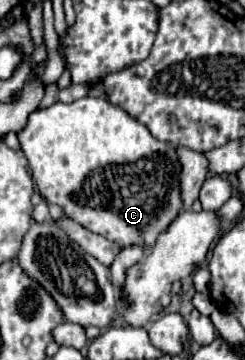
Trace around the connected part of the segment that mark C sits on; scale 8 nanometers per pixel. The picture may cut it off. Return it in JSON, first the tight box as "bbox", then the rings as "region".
{"bbox":[17,96,183,248],"region":[[[85,96],[69,104],[55,102],[45,110],[35,110],[17,136],[41,196],[49,204],[57,204],[65,216],[73,218],[87,230],[117,242],[121,248],[153,248],[159,234],[165,232],[183,210],[183,200],[179,196],[181,168],[177,148],[169,142],[155,140],[145,124],[137,122],[123,108],[105,98]]]}

